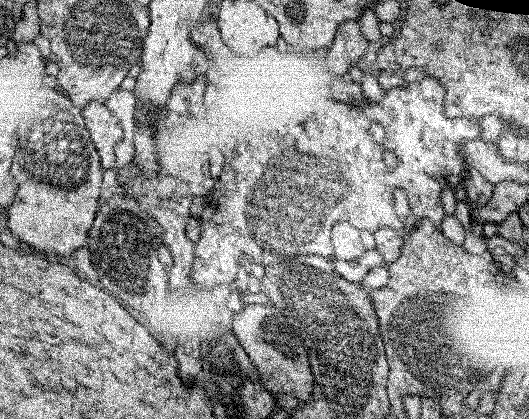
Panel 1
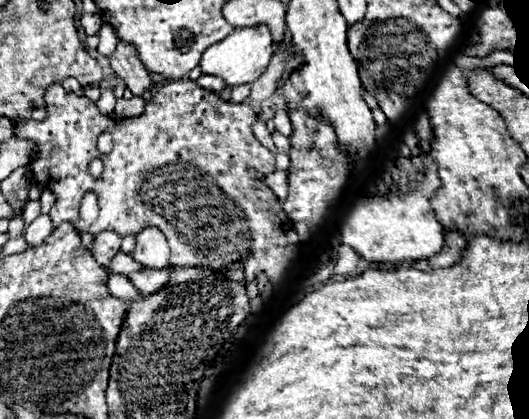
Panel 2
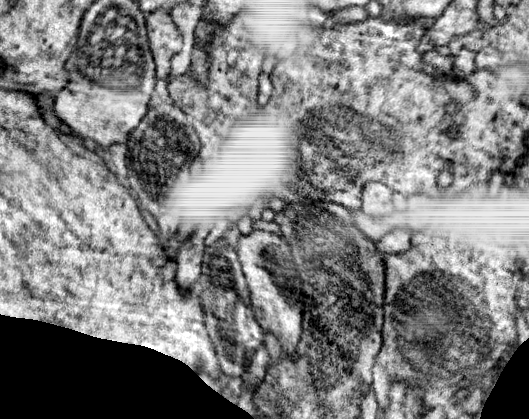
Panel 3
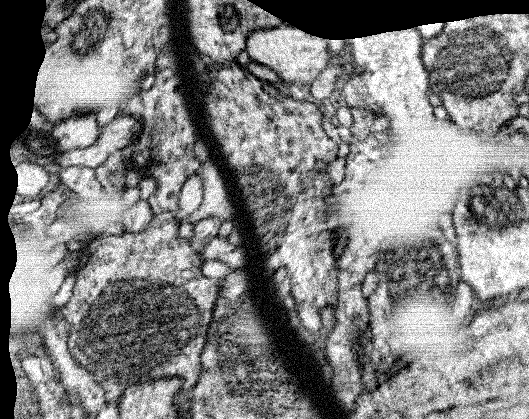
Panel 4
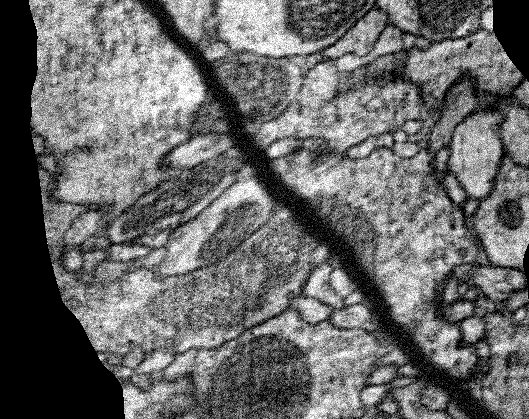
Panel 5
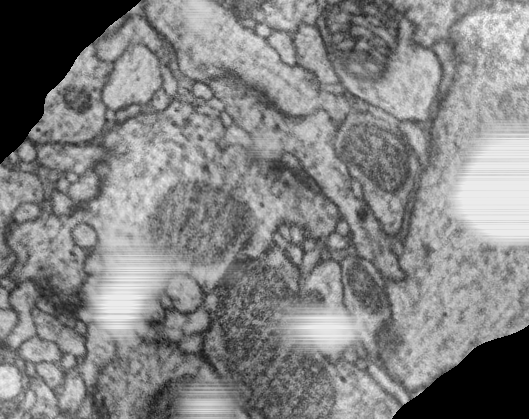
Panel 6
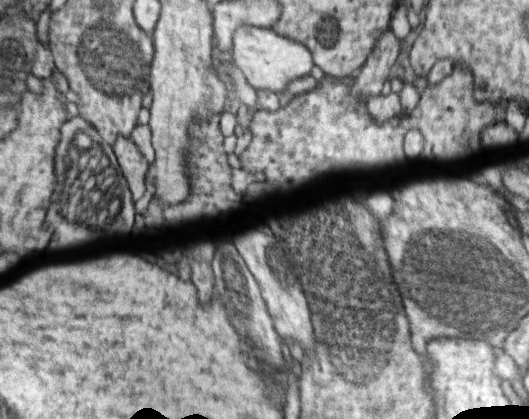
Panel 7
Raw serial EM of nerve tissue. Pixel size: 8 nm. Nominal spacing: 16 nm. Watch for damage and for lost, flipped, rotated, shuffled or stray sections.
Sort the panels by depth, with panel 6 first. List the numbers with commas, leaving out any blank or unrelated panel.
6, 7, 4, 2, 1, 3, 5

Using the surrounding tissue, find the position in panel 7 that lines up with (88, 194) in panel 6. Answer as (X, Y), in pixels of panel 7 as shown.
(386, 116)

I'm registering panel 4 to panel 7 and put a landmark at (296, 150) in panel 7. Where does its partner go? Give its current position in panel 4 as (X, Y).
(285, 138)

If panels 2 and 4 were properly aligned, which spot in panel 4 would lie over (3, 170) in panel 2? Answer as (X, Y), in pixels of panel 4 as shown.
(99, 157)

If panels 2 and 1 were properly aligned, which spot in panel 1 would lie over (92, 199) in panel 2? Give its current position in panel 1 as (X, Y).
(398, 194)

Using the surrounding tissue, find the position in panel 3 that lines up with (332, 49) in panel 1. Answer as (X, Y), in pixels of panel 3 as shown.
(439, 20)

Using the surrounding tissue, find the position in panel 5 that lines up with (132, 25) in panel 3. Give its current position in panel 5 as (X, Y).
(360, 1)

